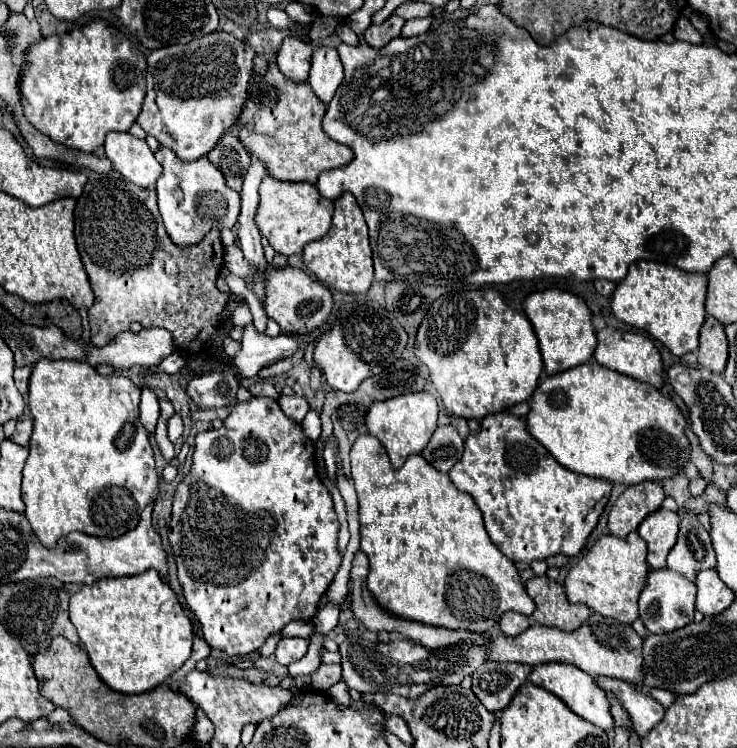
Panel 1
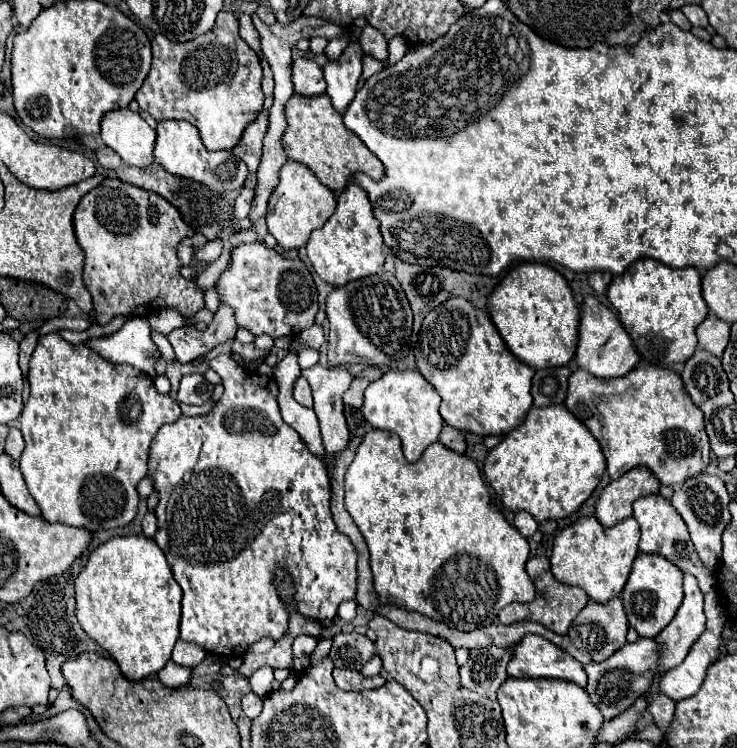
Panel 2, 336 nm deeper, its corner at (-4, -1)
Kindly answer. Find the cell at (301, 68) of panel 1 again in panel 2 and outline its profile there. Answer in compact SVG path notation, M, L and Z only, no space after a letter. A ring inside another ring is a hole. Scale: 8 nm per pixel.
M300 57L292 63L292 83L294 83L296 93L306 95L306 97L320 95L326 89L322 69L316 65L316 61L308 57Z

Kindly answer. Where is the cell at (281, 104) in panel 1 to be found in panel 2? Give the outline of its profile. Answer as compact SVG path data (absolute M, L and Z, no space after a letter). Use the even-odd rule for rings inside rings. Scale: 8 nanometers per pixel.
M294 93L288 99L284 111L288 121L282 139L286 155L296 163L306 165L330 191L344 189L344 185L352 179L352 173L356 171L362 171L372 179L380 179L384 175L384 165L376 159L376 155L368 151L368 147L352 131L344 127L342 115L336 113L326 95L302 97Z

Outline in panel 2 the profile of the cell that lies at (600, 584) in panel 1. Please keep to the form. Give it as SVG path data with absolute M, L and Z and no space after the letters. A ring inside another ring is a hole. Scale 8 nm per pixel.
M582 517L574 525L560 531L554 539L554 551L550 557L552 573L554 577L572 587L580 587L588 593L590 599L596 603L608 603L614 597L620 597L630 567L638 555L638 543L640 543L640 525L634 517L628 517L628 521L618 523L616 527L604 527L594 517Z

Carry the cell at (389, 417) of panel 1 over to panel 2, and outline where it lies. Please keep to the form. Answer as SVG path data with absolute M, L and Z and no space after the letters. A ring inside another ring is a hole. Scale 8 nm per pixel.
M386 371L380 379L368 385L364 395L364 417L376 429L392 431L402 441L402 451L408 461L418 461L424 449L438 441L444 419L440 415L438 391L418 371Z

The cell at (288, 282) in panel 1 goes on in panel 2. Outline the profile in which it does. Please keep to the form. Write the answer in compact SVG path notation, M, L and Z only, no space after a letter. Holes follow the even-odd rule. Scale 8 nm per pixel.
M246 243L238 245L232 253L230 269L226 267L216 283L220 301L230 305L236 311L236 323L244 329L248 329L252 335L270 335L270 337L296 337L302 329L314 325L314 317L318 313L318 291L314 285L314 279L306 265L296 259L286 259L278 255L274 249L268 249L264 243Z

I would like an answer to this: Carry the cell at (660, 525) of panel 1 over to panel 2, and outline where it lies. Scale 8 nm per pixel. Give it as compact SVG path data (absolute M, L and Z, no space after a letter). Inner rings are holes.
M648 495L648 497L636 499L634 519L640 523L640 531L642 531L642 539L638 545L642 553L658 553L658 555L670 559L684 573L692 573L700 581L700 589L704 593L708 593L716 587L716 577L710 571L704 571L704 567L700 567L700 559L696 559L696 551L688 537L686 523L680 519L678 511L672 507L672 503L668 499L664 499L662 495Z

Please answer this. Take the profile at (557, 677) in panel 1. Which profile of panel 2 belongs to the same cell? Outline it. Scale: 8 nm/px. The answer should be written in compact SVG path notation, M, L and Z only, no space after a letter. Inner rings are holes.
M526 635L516 647L508 665L510 677L546 677L574 681L586 687L588 677L584 667L566 651L556 647L544 637Z

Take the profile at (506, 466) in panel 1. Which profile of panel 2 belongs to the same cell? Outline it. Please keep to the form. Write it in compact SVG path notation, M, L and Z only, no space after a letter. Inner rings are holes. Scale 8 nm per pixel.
M564 405L542 407L542 409L532 407L526 419L516 429L506 433L500 445L496 445L486 455L482 471L484 471L486 483L494 489L500 503L508 511L512 513L528 511L538 523L542 523L548 519L554 519L554 521L566 519L572 513L576 513L580 505L594 493L602 475L606 473L606 459L598 441L592 437L592 433L588 433L588 429L584 429L584 425L574 415L570 415Z

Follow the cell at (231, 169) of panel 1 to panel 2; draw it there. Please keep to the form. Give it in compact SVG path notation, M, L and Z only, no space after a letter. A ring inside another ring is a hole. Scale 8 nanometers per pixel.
M262 111L260 119L256 119L256 123L252 123L252 125L246 127L246 131L242 133L242 139L232 149L232 155L238 157L240 161L244 161L248 165L250 173L258 171L260 155L262 155L262 139L264 139L266 129L268 129L268 117Z

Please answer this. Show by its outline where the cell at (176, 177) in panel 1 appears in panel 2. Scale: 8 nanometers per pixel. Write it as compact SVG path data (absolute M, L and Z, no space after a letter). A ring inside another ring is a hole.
M160 121L156 129L156 147L154 147L156 163L174 177L184 177L190 181L196 181L210 191L228 193L238 191L244 187L244 181L248 177L246 165L240 163L230 151L206 151L200 143L200 135L196 133L196 127L188 121Z

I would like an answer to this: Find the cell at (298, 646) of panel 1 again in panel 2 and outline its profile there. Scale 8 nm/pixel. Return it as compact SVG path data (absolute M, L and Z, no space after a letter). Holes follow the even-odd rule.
M298 635L292 643L292 651L294 651L294 657L302 657L302 655L310 655L318 645L318 639L316 637L308 637L308 635Z

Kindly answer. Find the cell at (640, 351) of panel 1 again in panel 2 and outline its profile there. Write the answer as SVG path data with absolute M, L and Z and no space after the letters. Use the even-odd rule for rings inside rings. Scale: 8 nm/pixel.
M586 297L582 307L582 319L580 319L580 335L578 335L578 347L576 347L576 363L578 367L586 369L594 377L600 379L616 379L626 377L638 363L640 355L632 345L630 335L618 321L618 317L604 307L596 297Z

